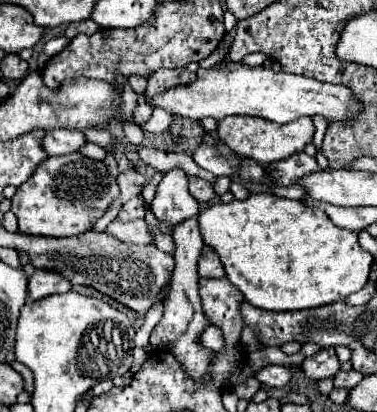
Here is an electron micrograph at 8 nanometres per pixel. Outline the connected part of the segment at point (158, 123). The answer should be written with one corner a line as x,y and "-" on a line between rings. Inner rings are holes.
155,108
150,119
140,124
141,128
151,133
161,133
168,129
172,115
163,109

